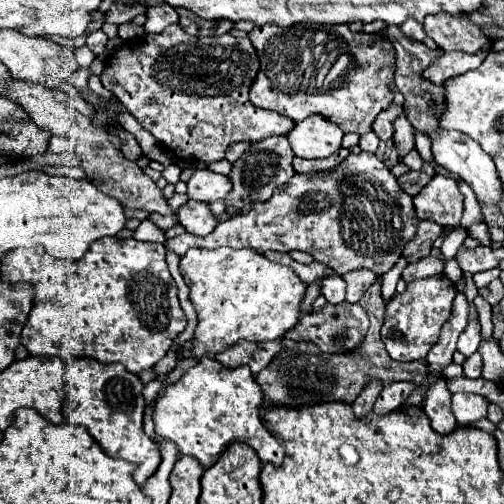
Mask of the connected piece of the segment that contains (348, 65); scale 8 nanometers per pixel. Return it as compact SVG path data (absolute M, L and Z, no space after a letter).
M301 22L289 28L265 24L251 30L249 40L253 42L259 56L259 72L249 88L249 102L257 108L273 110L281 116L291 118L293 122L301 122L313 114L321 114L325 120L337 124L345 134L365 134L371 132L371 124L377 118L377 114L383 112L393 100L389 84L393 82L395 74L395 54L389 52L393 44L383 32L351 32L347 24L331 26Z

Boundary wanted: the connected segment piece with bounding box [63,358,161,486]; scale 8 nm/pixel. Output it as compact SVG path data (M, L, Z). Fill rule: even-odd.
M75 360L65 368L65 406L63 414L67 420L81 424L97 440L97 444L113 458L123 458L137 464L133 480L141 486L161 464L157 444L143 432L143 410L145 384L137 374L129 372L121 364L99 364L97 360Z

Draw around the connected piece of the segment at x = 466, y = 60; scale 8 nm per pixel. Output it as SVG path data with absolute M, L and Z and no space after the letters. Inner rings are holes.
M481 50L481 54L461 54L461 52L443 52L437 60L433 60L425 70L423 78L427 78L433 84L443 84L445 78L465 74L467 70L473 70L481 66L485 60L487 50Z

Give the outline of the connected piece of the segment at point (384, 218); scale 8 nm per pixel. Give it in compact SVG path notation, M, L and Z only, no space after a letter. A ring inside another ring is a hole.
M361 152L361 154L349 154L339 166L325 170L325 176L295 174L285 186L279 186L267 202L257 202L253 204L249 214L239 214L235 218L217 224L215 230L205 238L181 234L177 238L167 240L167 246L177 256L183 256L189 248L219 248L219 246L253 248L261 254L267 250L277 250L277 252L301 250L311 254L317 262L331 266L341 276L351 270L365 268L375 272L377 278L381 278L397 264L405 244L415 234L417 234L417 214L413 210L413 198L397 186L397 178L389 172L385 162L381 162L375 154Z

